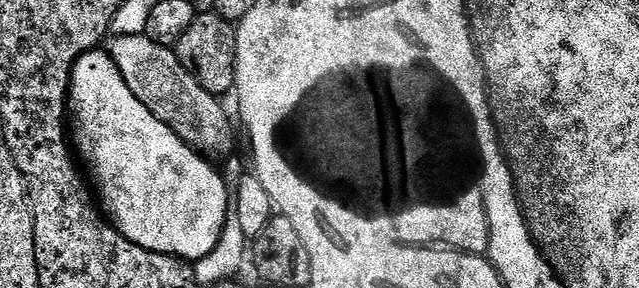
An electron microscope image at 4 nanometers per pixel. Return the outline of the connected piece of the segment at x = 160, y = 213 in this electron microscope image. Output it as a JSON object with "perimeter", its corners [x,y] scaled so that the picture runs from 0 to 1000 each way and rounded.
{"perimeter":[[[171,177],[133,181],[116,222],[106,323],[106,403],[122,448],[114,448],[113,486],[128,510],[128,542],[147,569],[153,639],[160,649],[156,694],[171,760],[194,826],[225,854],[225,868],[275,889],[282,903],[305,910],[329,882],[351,799],[362,656],[354,625],[333,583],[330,559],[305,514],[290,500],[194,285],[182,215]]]}

